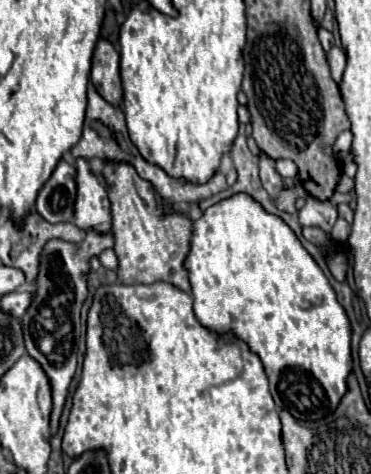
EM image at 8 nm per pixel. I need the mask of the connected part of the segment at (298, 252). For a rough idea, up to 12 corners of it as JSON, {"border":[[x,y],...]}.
{"border":[[244,193],[194,223],[194,313],[298,421],[336,411],[352,327]]}

